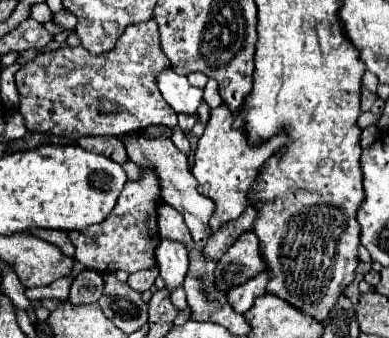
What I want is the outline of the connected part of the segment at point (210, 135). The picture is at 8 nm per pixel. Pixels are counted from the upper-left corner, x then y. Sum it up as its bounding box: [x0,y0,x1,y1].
[191,104,287,234]

